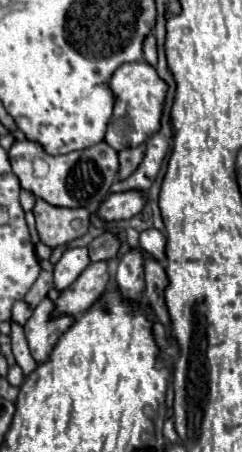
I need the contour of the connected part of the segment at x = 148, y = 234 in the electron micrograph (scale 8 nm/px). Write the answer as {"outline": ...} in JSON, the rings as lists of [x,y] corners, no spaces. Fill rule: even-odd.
{"outline":[[[148,229],[148,231],[142,231],[140,233],[140,247],[152,255],[156,261],[166,261],[166,255],[164,255],[164,247],[166,247],[166,237],[156,231],[156,229]]]}

